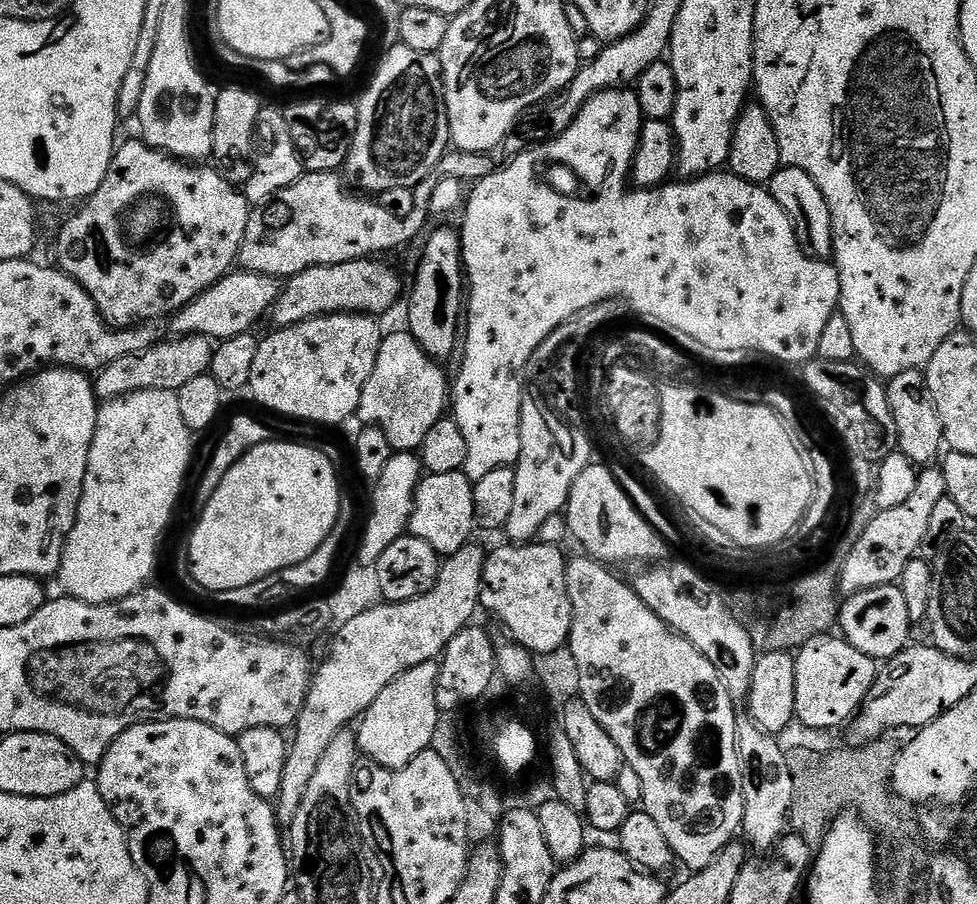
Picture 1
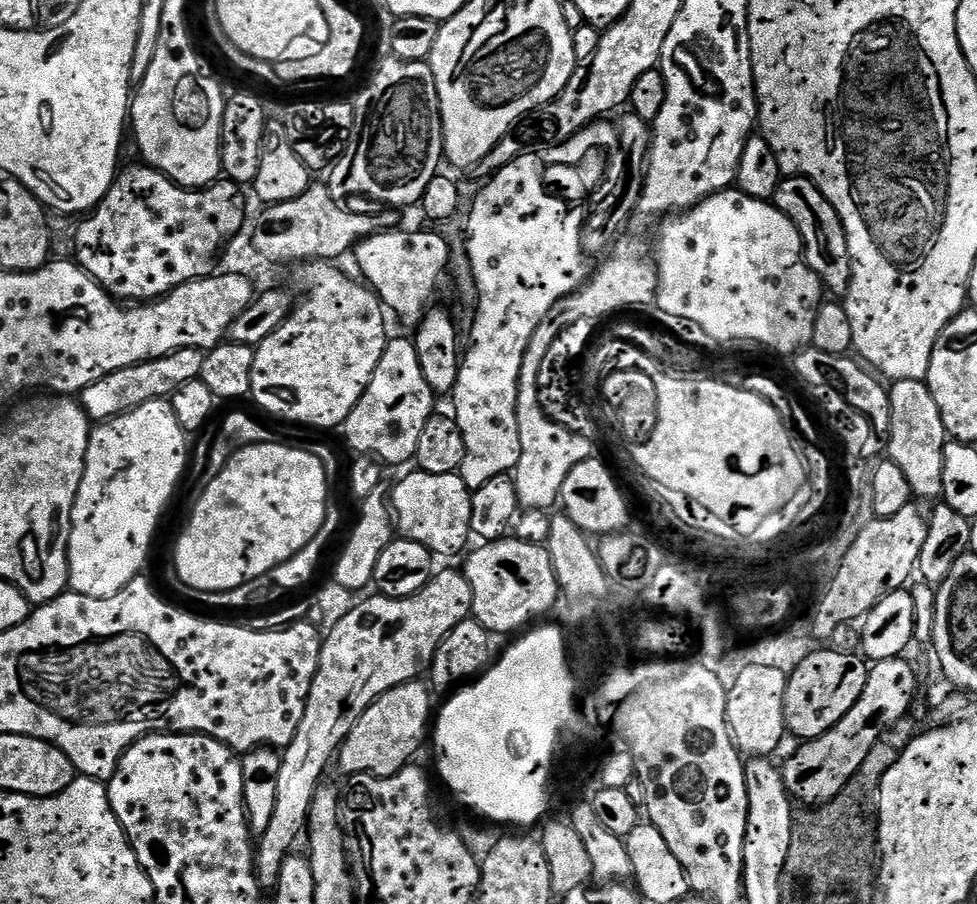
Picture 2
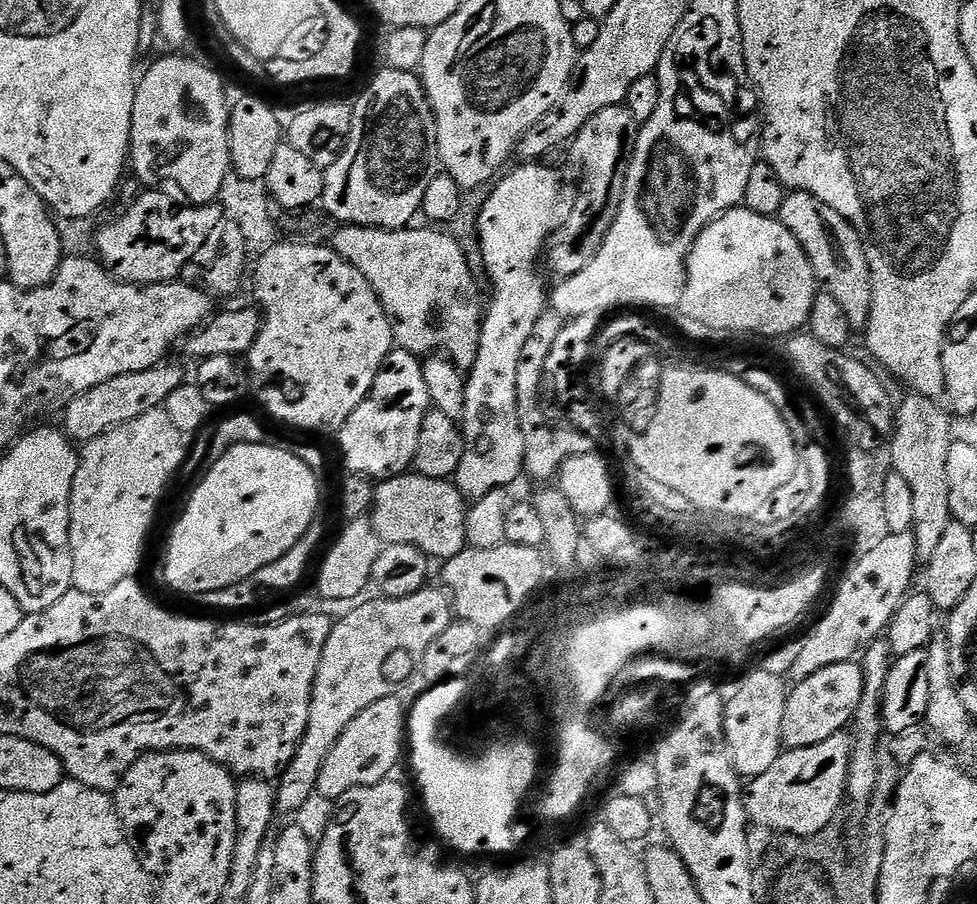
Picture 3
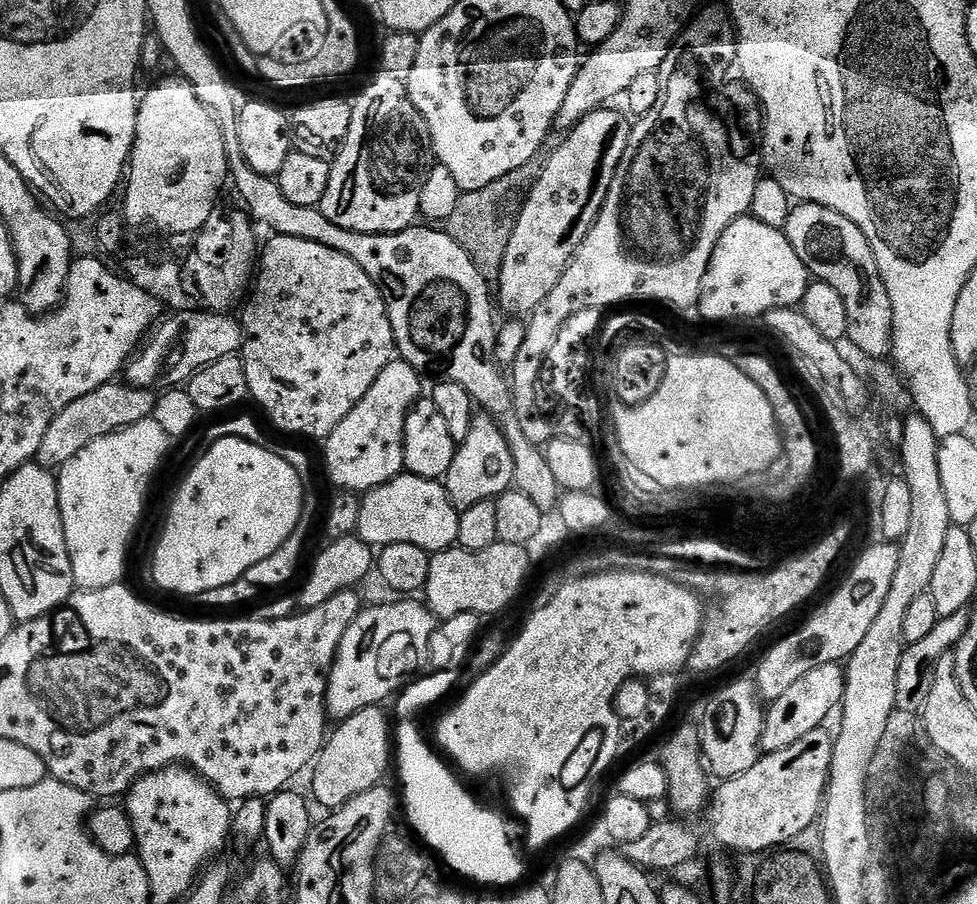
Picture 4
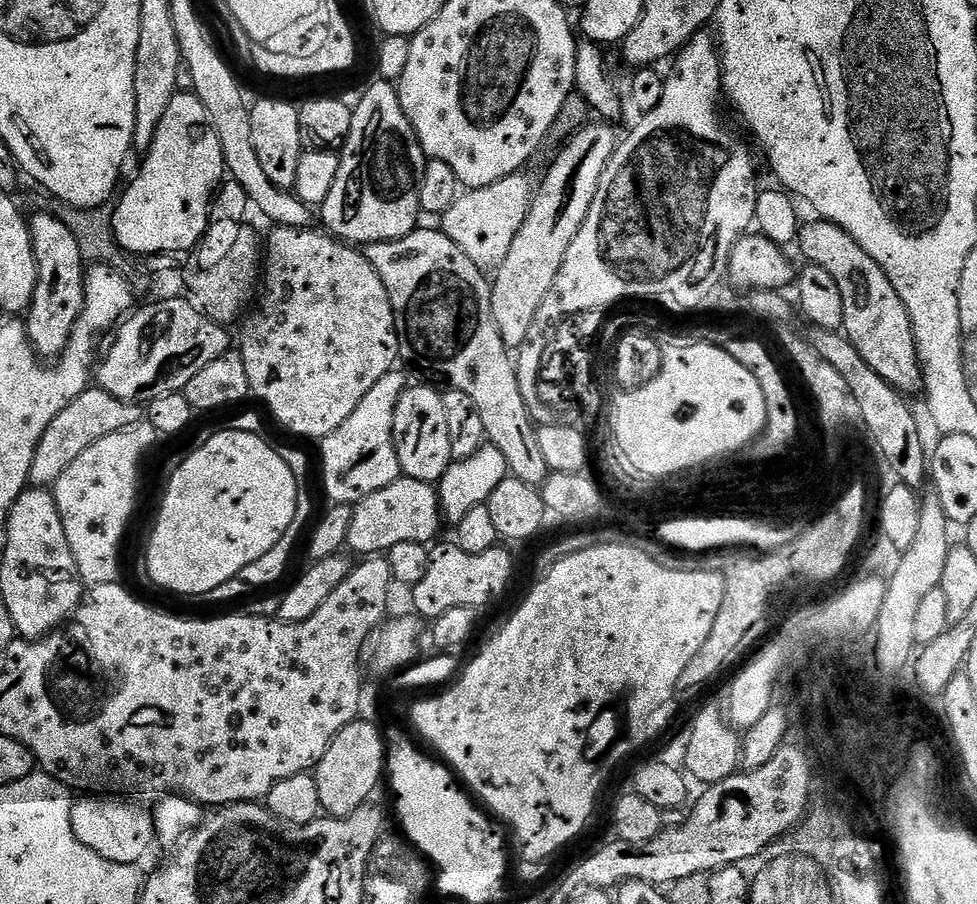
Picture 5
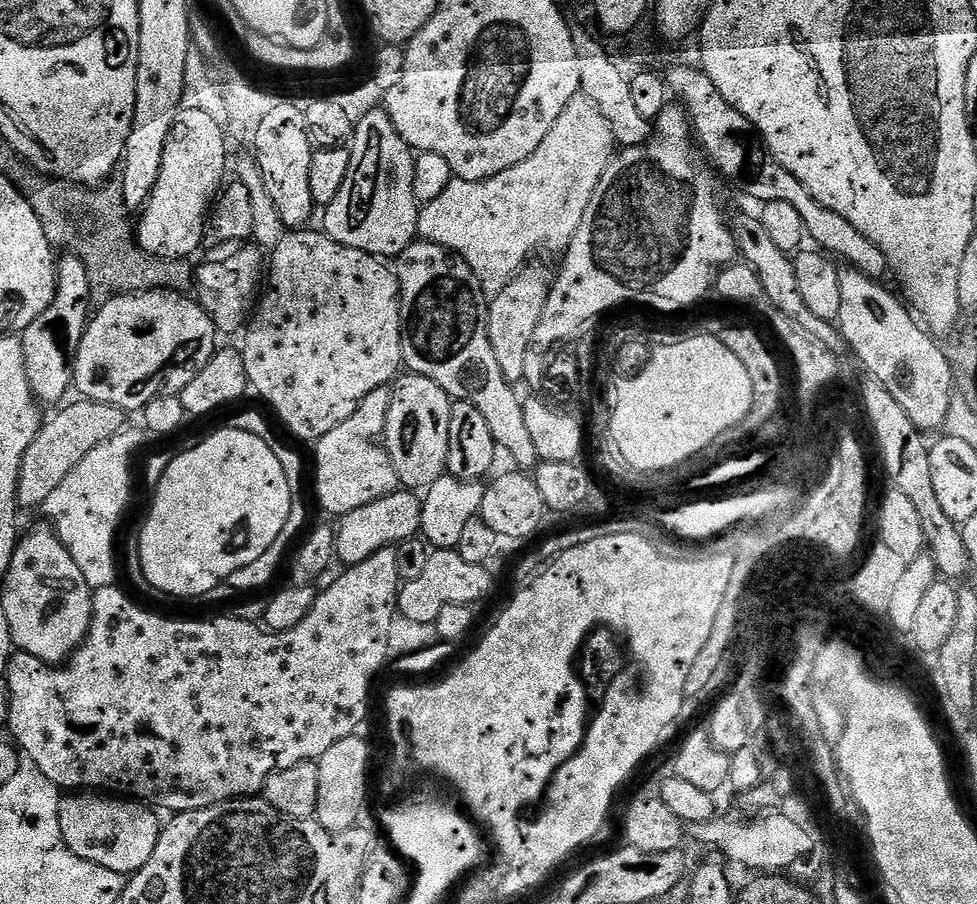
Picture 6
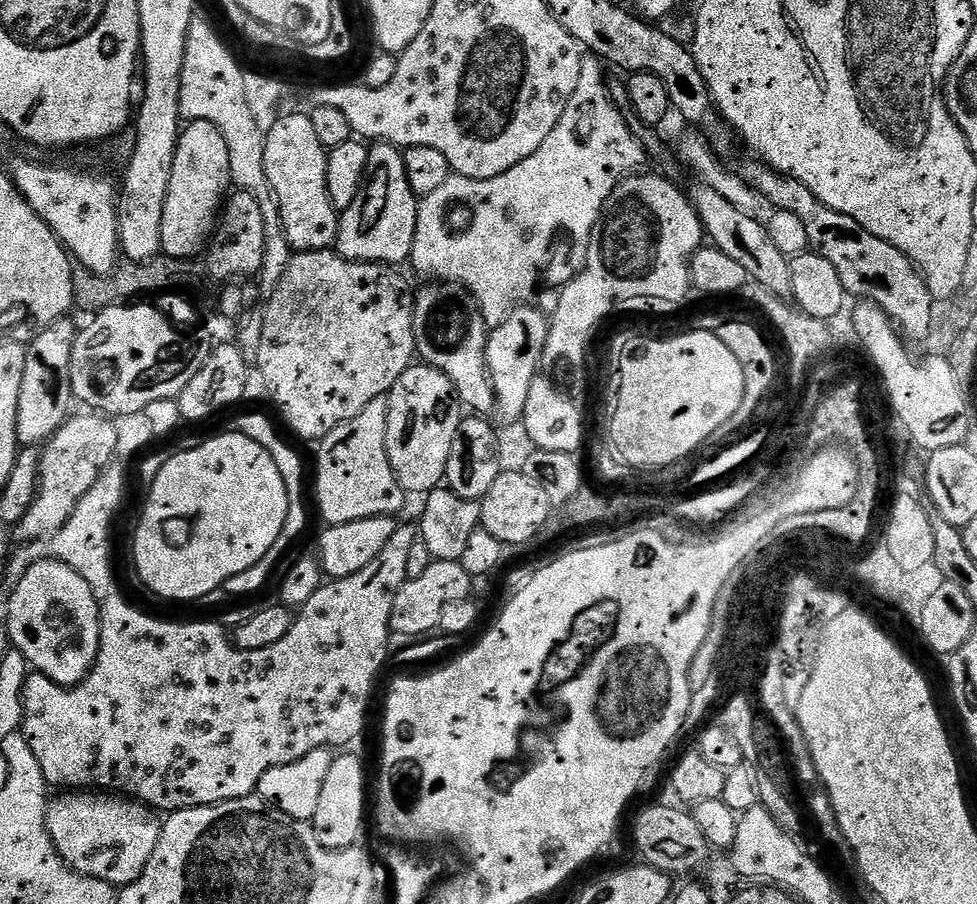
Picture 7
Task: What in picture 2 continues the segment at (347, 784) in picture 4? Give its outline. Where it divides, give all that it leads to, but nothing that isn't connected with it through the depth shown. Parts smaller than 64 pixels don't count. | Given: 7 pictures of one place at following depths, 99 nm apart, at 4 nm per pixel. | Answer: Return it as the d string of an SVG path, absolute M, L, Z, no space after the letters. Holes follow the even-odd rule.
M415 679L409 684L386 690L364 711L362 718L350 730L338 753L338 764L345 777L365 772L371 776L393 776L398 770L409 767L412 755L424 744L424 735L429 735L430 721L434 716L432 696L427 683Z

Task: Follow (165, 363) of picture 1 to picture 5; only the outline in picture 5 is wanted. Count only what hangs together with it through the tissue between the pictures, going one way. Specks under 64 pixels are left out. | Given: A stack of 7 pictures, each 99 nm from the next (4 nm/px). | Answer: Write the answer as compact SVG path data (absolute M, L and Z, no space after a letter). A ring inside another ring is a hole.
M89 386L85 392L78 394L78 398L74 398L74 402L70 402L70 406L66 406L66 410L62 410L62 414L58 414L58 418L54 418L54 422L50 422L50 426L46 426L46 434L42 434L42 442L38 442L34 450L34 462L28 475L29 485L36 490L51 489L56 480L62 478L66 466L70 466L70 462L74 462L82 450L106 438L106 434L126 430L141 423L141 420L142 408L139 403L114 398L114 394L106 394L106 390L99 386Z

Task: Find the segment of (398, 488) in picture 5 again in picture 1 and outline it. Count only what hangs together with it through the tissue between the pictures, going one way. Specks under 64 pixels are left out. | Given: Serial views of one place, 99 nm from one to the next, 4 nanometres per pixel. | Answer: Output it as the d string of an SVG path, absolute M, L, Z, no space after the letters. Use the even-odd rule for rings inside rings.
M462 470L454 474L425 475L416 487L408 532L422 538L422 542L430 542L441 557L447 558L462 550L473 539L472 531L478 528L472 486L473 481Z

